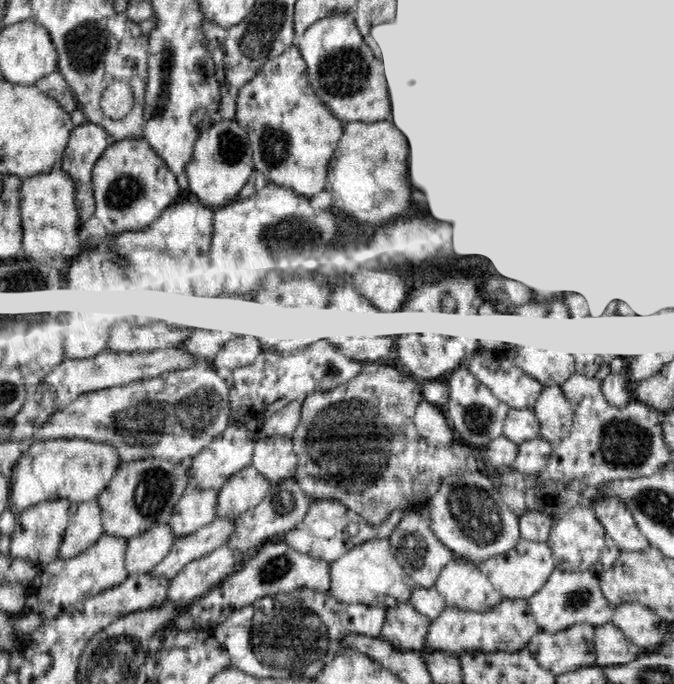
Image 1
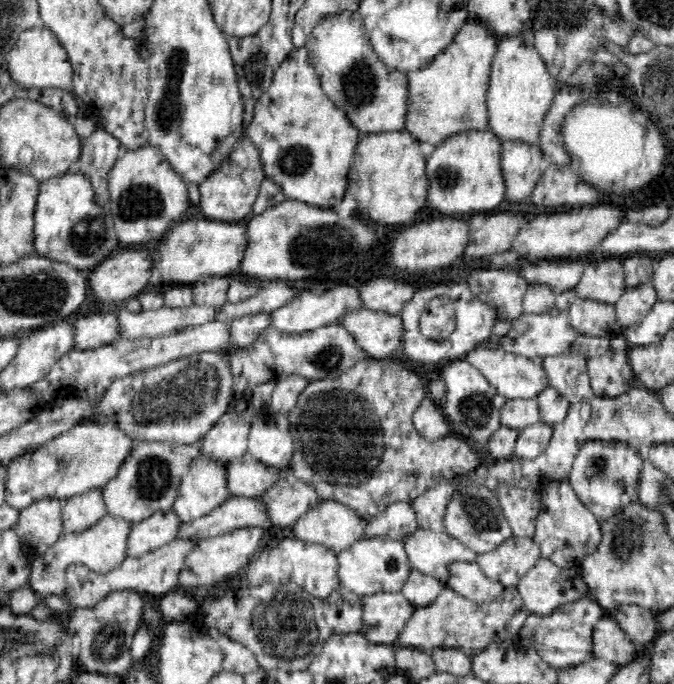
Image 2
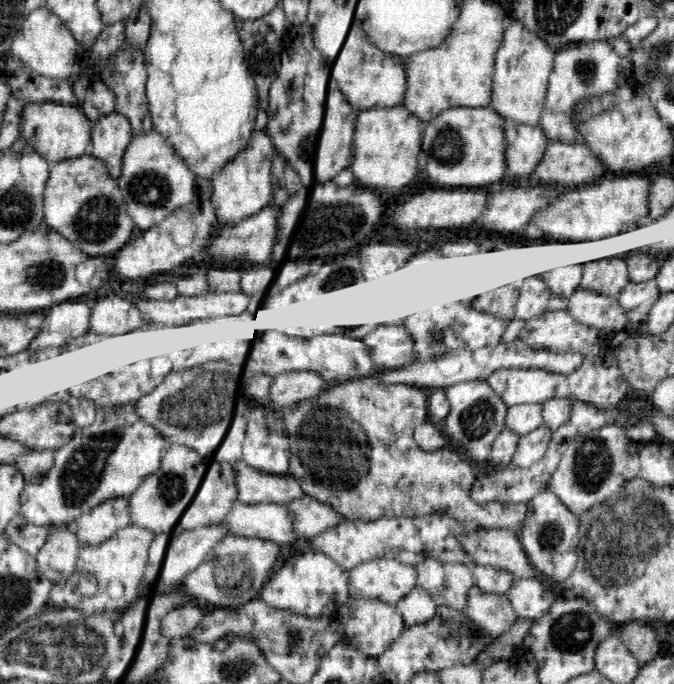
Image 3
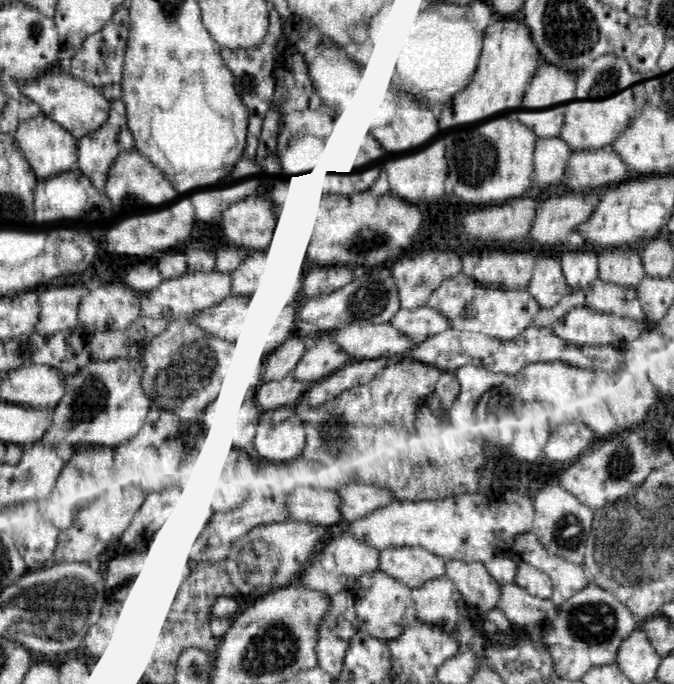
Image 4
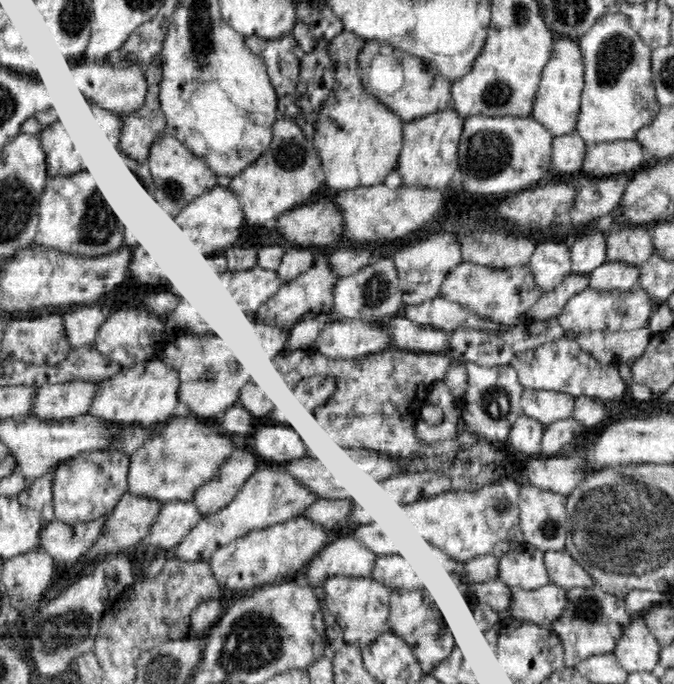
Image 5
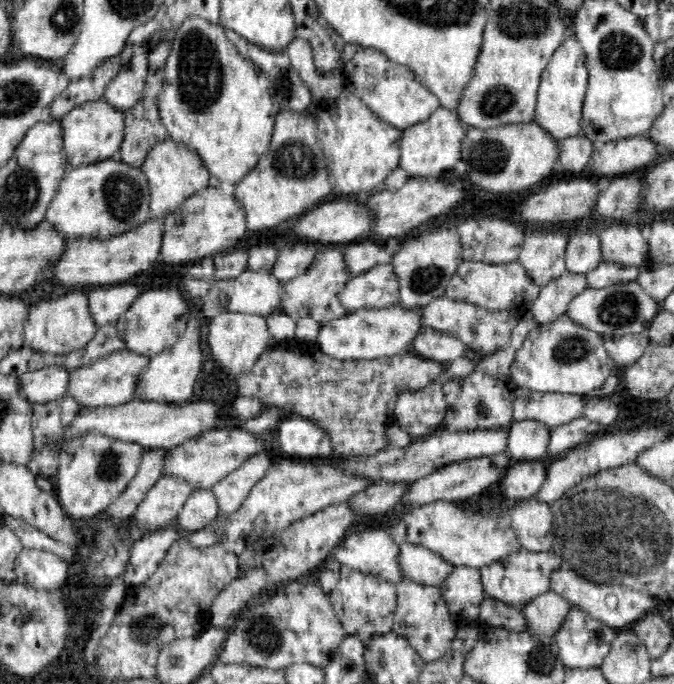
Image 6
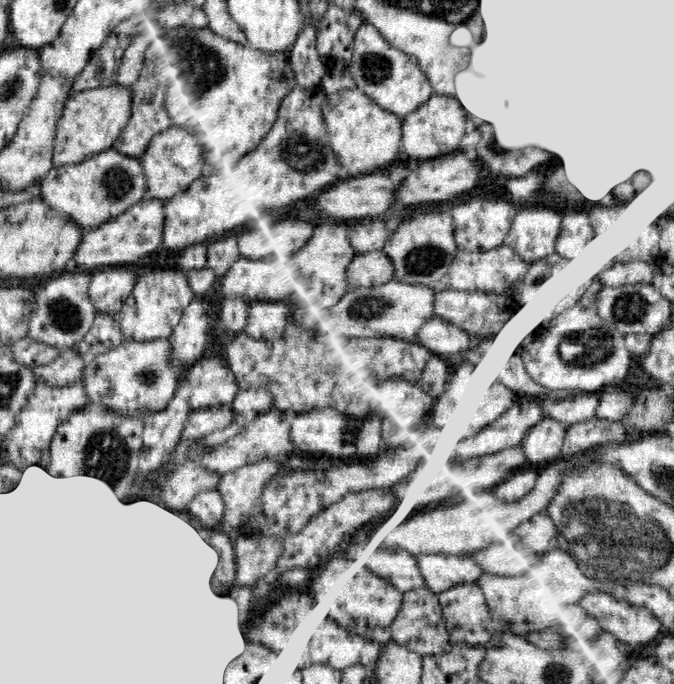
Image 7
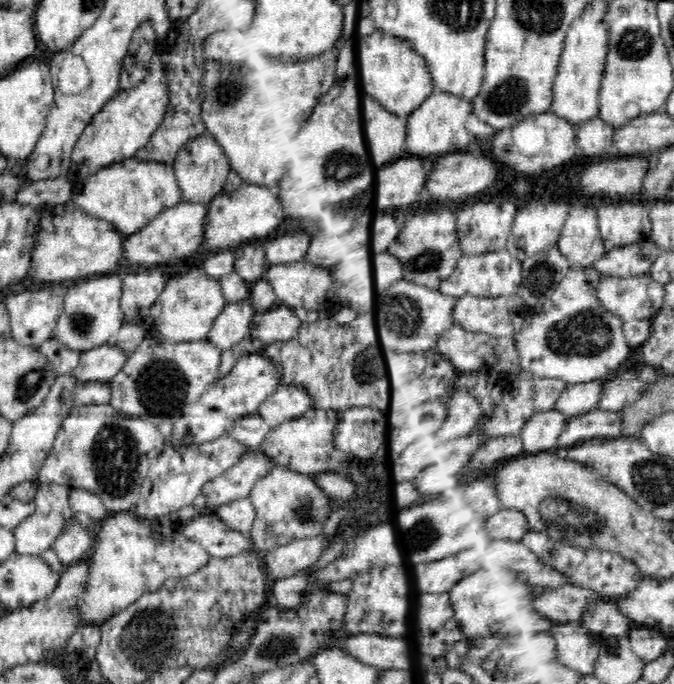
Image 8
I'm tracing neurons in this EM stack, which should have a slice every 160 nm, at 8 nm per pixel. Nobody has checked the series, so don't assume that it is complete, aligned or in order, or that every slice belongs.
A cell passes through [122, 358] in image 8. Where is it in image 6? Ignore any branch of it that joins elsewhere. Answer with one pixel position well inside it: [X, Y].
[42, 386]

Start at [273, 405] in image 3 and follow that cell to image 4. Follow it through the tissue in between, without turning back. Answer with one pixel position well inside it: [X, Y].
[323, 359]

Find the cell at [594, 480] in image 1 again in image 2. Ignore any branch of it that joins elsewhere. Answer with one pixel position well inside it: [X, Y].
[638, 418]

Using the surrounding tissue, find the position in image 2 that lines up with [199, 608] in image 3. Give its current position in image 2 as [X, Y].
[203, 595]

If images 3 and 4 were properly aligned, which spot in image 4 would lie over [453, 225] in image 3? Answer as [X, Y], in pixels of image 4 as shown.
[476, 249]

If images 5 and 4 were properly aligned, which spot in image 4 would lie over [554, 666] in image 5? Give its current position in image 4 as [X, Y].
[559, 678]

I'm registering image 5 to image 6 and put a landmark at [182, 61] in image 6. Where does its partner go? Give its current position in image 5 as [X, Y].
[189, 56]

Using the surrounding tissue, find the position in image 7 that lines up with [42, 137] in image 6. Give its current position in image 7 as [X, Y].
[32, 131]

